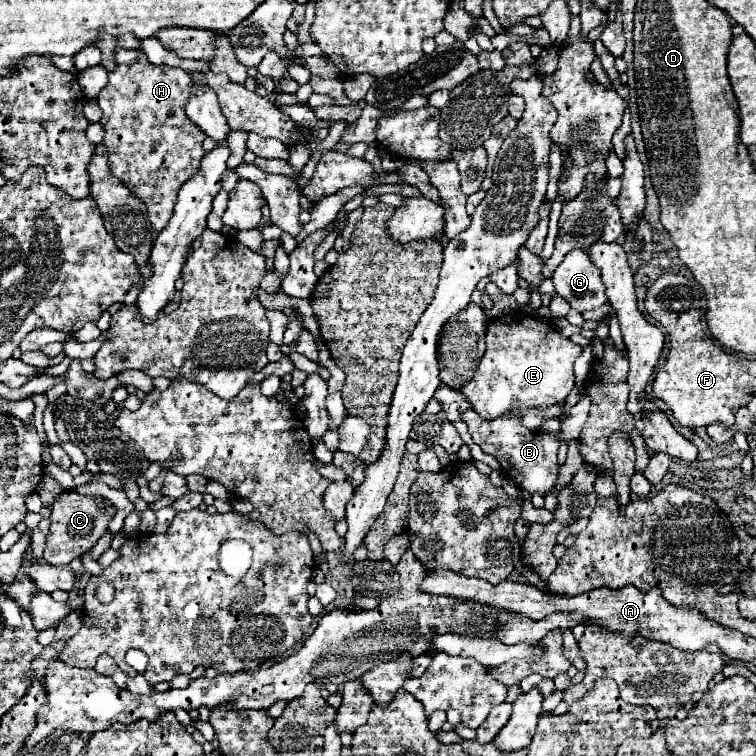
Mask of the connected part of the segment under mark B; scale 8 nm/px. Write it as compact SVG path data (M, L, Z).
M473 409L465 411L461 419L467 423L473 441L489 455L493 455L501 465L505 477L509 477L521 489L527 489L531 495L547 495L553 491L559 475L557 465L557 447L559 441L553 435L541 431L529 431L521 425L521 415L505 415L497 419L483 419Z

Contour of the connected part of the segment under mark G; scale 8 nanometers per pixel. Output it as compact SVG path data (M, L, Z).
M583 249L569 251L551 279L557 295L561 295L579 313L597 309L607 301L601 271L593 261L589 261L589 253Z

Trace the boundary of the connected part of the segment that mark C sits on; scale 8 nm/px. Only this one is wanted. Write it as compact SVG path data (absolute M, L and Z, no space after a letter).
M65 491L51 507L51 529L47 535L47 547L43 559L49 565L67 565L73 559L79 559L87 549L91 549L101 535L107 533L107 525L113 519L99 503L107 501L105 497L79 497L75 491Z

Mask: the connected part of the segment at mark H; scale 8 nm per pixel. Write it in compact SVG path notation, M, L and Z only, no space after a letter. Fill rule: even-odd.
M115 51L117 69L109 73L109 83L97 95L103 111L105 147L109 151L111 173L147 205L153 235L173 217L177 189L195 173L203 157L203 135L185 115L185 101L191 95L191 75L179 67L153 65L143 51Z

